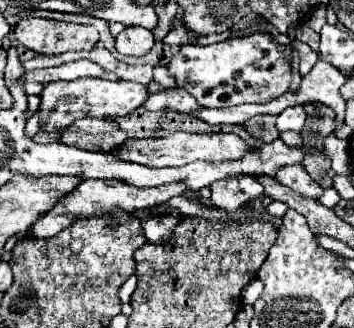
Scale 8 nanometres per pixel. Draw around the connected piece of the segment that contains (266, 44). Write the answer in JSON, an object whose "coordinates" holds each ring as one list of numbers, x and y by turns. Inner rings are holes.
{"coordinates":[[255,32,243,38,229,38,211,46,185,44,169,62,177,86,193,94,207,108,227,108,243,102,269,102,289,90,293,80,293,48,275,42,271,34]]}

